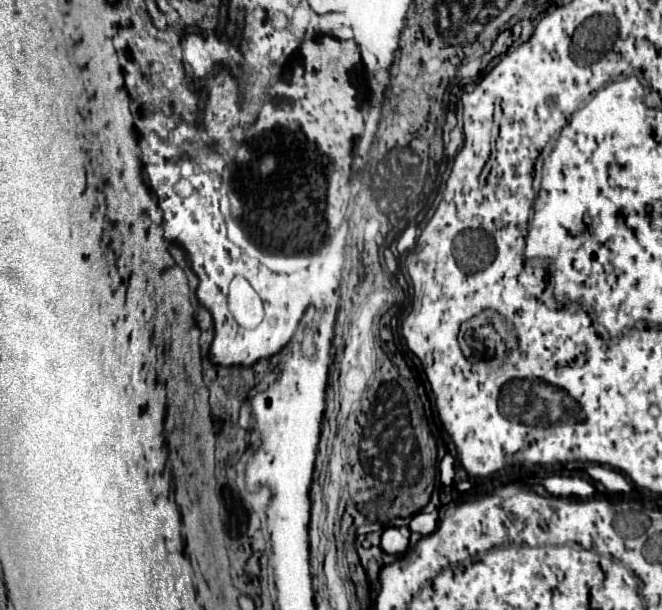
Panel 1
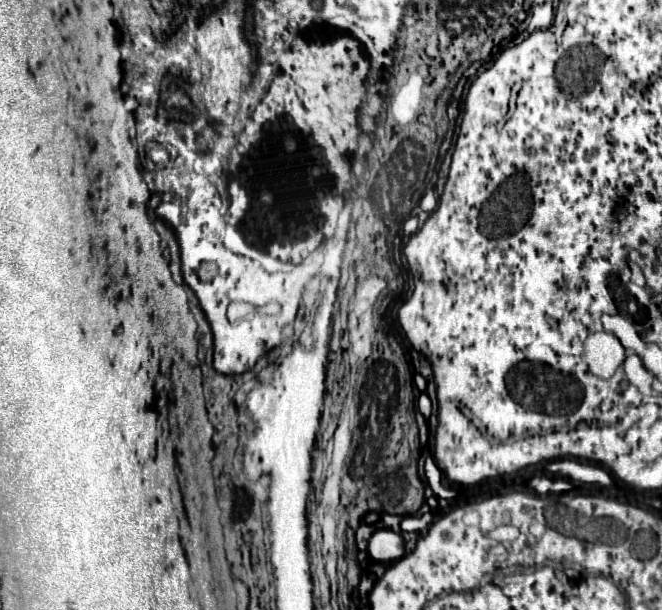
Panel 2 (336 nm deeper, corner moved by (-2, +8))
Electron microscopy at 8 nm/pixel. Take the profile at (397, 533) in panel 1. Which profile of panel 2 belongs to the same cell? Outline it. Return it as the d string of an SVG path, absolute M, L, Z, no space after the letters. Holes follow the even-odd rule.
M390 529L376 531L368 541L368 553L378 563L390 563L404 557L404 541Z

